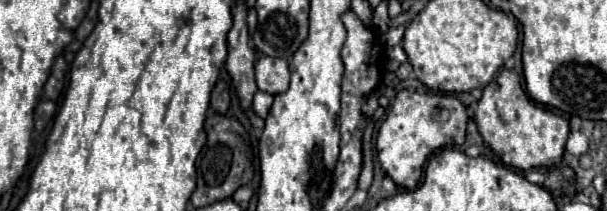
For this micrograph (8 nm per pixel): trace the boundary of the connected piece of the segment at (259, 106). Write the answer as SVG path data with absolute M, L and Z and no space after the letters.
M256 91L254 95L254 101L252 101L252 111L258 115L258 117L266 117L270 113L270 107L272 107L272 95L270 93L264 93L264 91Z

